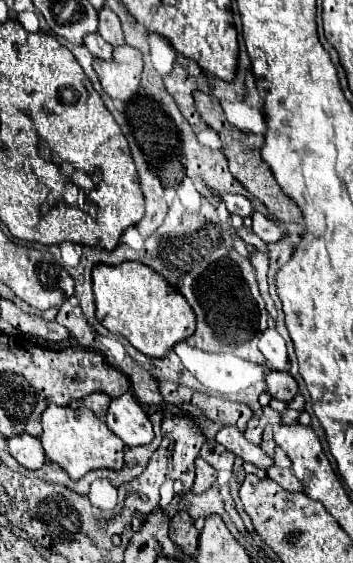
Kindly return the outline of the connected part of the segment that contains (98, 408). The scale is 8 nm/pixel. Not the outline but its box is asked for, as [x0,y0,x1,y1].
[71,393,111,417]

